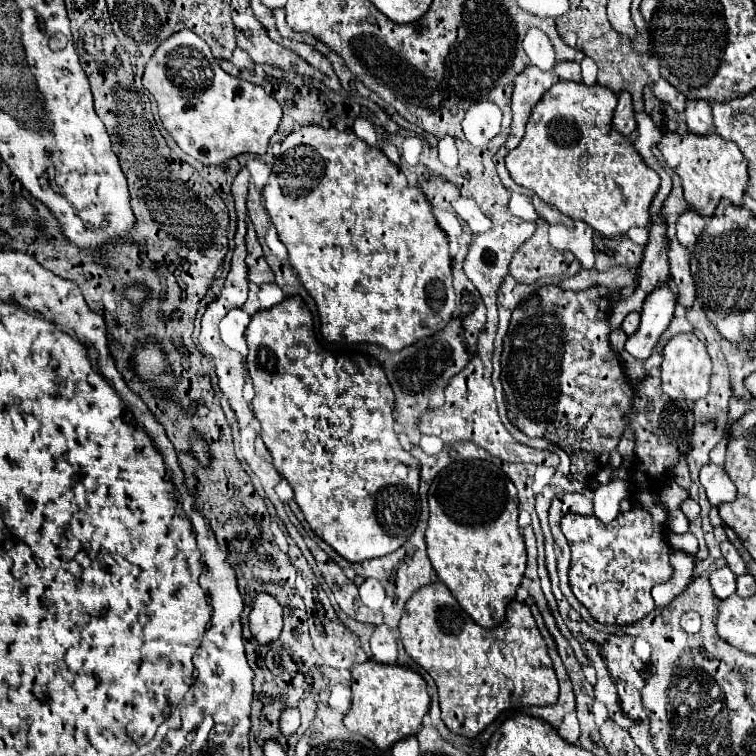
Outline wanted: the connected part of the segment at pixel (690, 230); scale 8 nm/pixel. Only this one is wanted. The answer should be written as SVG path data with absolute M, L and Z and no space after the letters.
M685 211L681 219L677 219L677 239L681 241L681 245L691 249L697 243L701 231L705 229L705 223L707 221L701 215L693 211Z

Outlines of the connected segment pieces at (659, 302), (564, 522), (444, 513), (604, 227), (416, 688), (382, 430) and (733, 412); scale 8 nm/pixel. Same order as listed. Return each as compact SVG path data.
M669 283L659 285L657 291L653 291L643 303L637 333L633 333L625 343L629 355L633 355L635 359L651 357L653 347L659 343L659 337L673 319L673 307L675 307L675 293L671 291Z
M653 375L637 385L627 419L635 439L633 507L619 513L609 525L601 523L595 515L565 515L561 519L561 531L571 547L571 591L605 625L633 625L641 621L655 609L651 597L653 585L667 583L673 577L669 563L671 547L665 541L667 507L659 495L659 483L671 475L679 457L687 455L695 427L691 403L665 397L659 377Z
M455 461L445 467L429 489L429 523L425 531L427 555L439 579L449 587L459 605L485 629L497 627L505 619L505 607L515 599L515 591L523 579L527 551L521 529L517 525L517 489L511 479L489 461Z
M573 81L555 83L555 85L541 97L541 101L535 105L535 109L533 109L533 113L531 113L531 117L529 117L529 123L527 123L527 129L525 129L525 135L523 135L521 143L519 143L513 151L509 151L509 155L505 157L507 169L509 169L511 177L515 179L515 183L519 183L519 185L523 185L523 187L535 191L545 203L555 205L563 215L567 215L567 217L571 217L571 219L575 219L575 221L585 221L587 225L591 225L597 233L601 233L601 235L605 235L605 237L625 235L631 227L647 227L647 223L649 223L649 205L651 205L651 201L653 201L653 195L655 195L657 189L659 189L659 175L657 175L651 167L647 167L647 165L643 163L643 159L641 159L641 155L637 153L637 149L633 147L633 143L631 143L625 135L621 135L621 133L617 133L617 131L613 129L611 119L613 119L615 107L617 107L617 97L615 97L615 93L609 91L607 87L601 87L601 85L591 85L591 87L587 87L585 83L573 83Z
M365 661L353 665L351 669L351 711L345 715L343 723L351 733L359 733L375 743L377 749L385 751L393 743L415 735L421 727L421 719L429 709L429 693L425 679L401 665L381 665L375 661Z
M299 295L285 297L283 303L271 307L271 309L265 309L265 311L257 311L251 317L251 323L245 331L245 341L247 341L247 347L249 347L245 367L247 367L247 373L249 373L249 377L253 381L253 389L255 389L255 397L251 401L251 407L253 407L253 415L261 423L261 439L263 439L265 447L269 449L269 453L273 457L275 469L293 487L295 501L297 501L299 509L303 511L305 521L309 523L311 531L317 537L321 537L327 545L331 545L343 559L353 561L353 563L383 557L383 555L389 555L389 553L397 551L413 535L413 531L417 527L417 521L419 521L419 513L421 513L421 507L419 507L419 471L421 471L421 465L411 453L407 453L401 447L401 443L399 443L399 439L393 431L393 415L391 415L393 391L391 391L391 385L385 377L385 371L381 369L377 359L371 357L371 355L363 355L359 351L349 351L347 357L345 357L345 355L335 355L335 353L323 349L319 345L317 337L315 337L313 315L305 307L305 303Z
M731 399L731 403L729 403L729 425L733 423L733 421L737 421L745 411L749 411L749 405L747 405L747 401L741 401L741 399Z

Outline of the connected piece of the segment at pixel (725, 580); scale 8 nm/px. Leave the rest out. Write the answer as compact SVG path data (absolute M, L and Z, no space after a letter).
M729 567L715 569L711 573L711 587L713 587L713 591L719 599L725 599L725 597L733 595L735 593L735 575L733 575L733 571L729 571Z

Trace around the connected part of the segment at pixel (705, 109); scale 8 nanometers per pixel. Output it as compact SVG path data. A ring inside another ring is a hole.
M687 101L685 107L685 123L693 135L709 135L713 133L711 105L709 101Z

